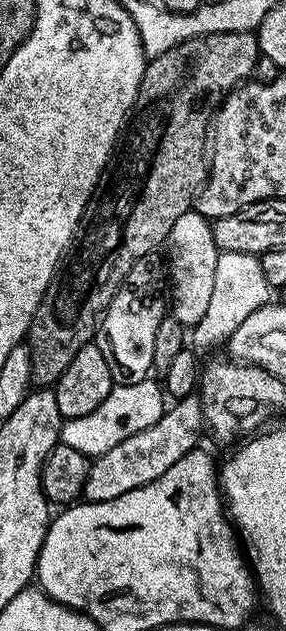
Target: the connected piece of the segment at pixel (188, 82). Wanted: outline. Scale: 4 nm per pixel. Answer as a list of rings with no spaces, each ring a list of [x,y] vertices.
[[[214,32],[198,36],[192,40],[181,42],[173,50],[165,50],[165,54],[148,59],[147,68],[143,72],[143,80],[139,84],[139,93],[135,99],[135,106],[131,110],[130,117],[125,125],[125,131],[121,139],[116,143],[114,155],[108,160],[103,174],[99,178],[95,191],[91,194],[91,200],[83,212],[83,217],[79,220],[79,225],[75,231],[75,237],[71,240],[71,247],[67,249],[55,277],[51,279],[51,284],[47,292],[43,295],[43,301],[39,303],[39,308],[31,319],[31,327],[27,329],[25,343],[31,350],[31,378],[36,385],[53,386],[65,374],[65,369],[69,367],[69,362],[73,362],[73,357],[81,346],[92,343],[95,339],[95,333],[99,330],[100,319],[107,314],[107,308],[113,302],[123,282],[126,280],[129,270],[141,258],[152,255],[155,248],[164,243],[170,234],[173,224],[180,218],[181,214],[192,211],[195,203],[195,197],[198,196],[200,188],[207,182],[207,173],[209,171],[209,125],[213,120],[213,113],[223,102],[226,93],[238,88],[240,84],[252,79],[251,71],[255,68],[255,63],[260,63],[261,53],[259,51],[259,38],[255,32]]]

